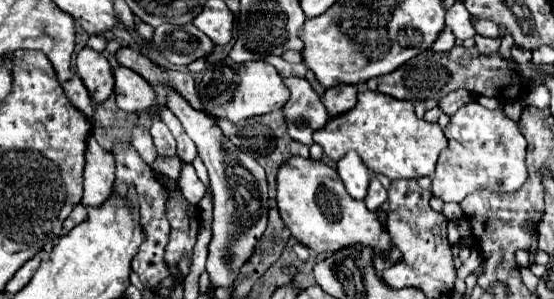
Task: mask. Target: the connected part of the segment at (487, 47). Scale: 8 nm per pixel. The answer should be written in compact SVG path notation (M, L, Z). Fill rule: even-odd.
M476 35L476 49L484 55L490 55L490 53L496 53L500 49L500 39L490 39L490 37L480 37Z

